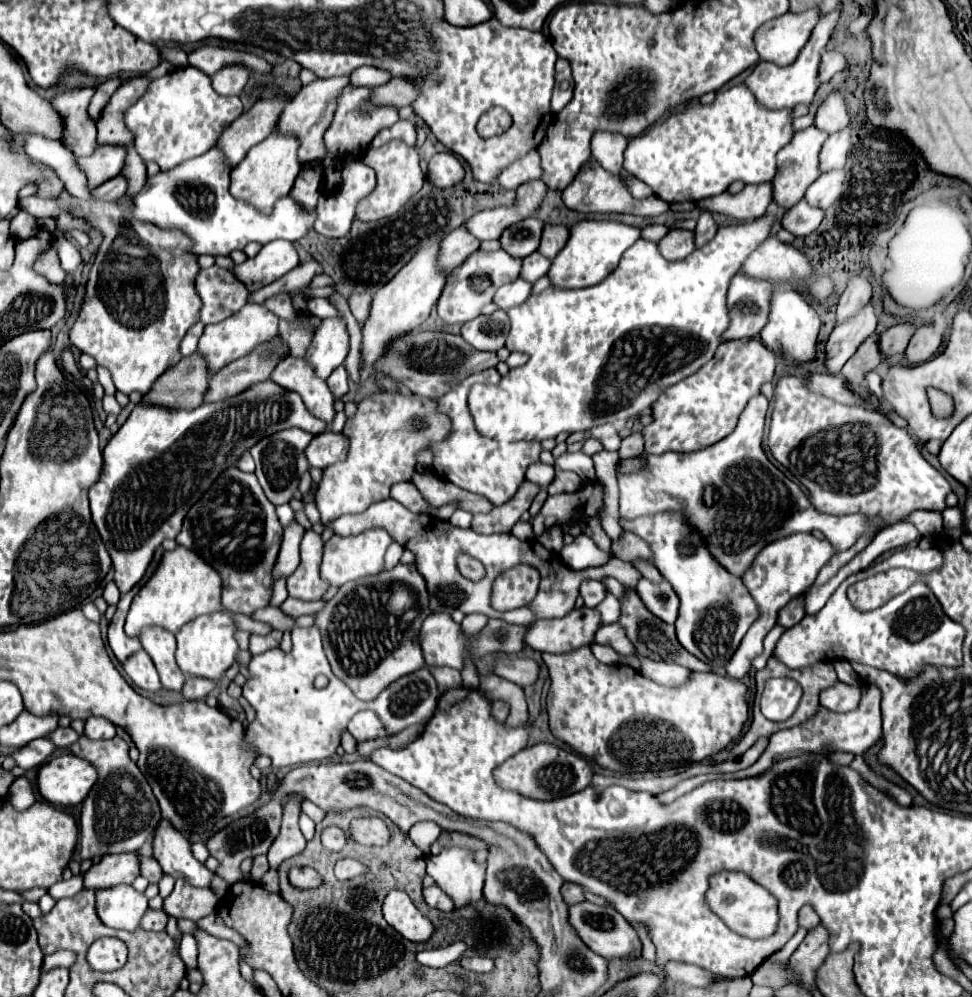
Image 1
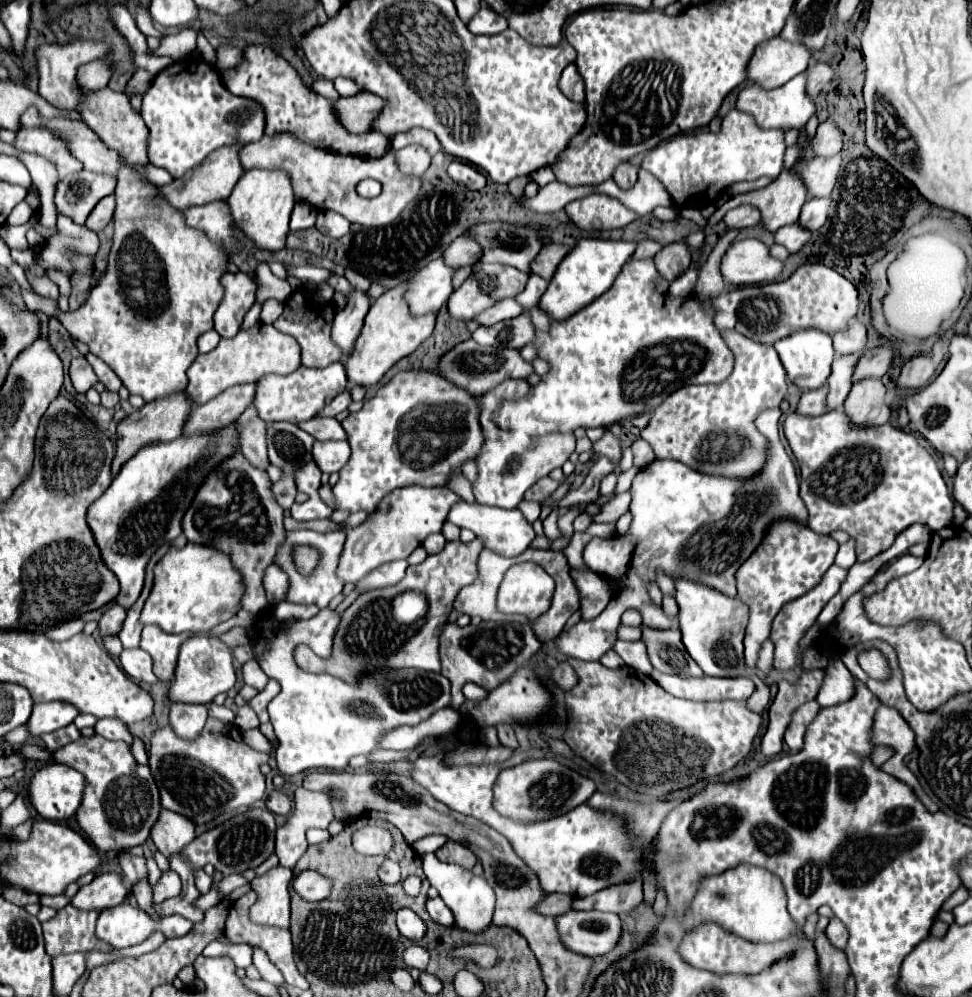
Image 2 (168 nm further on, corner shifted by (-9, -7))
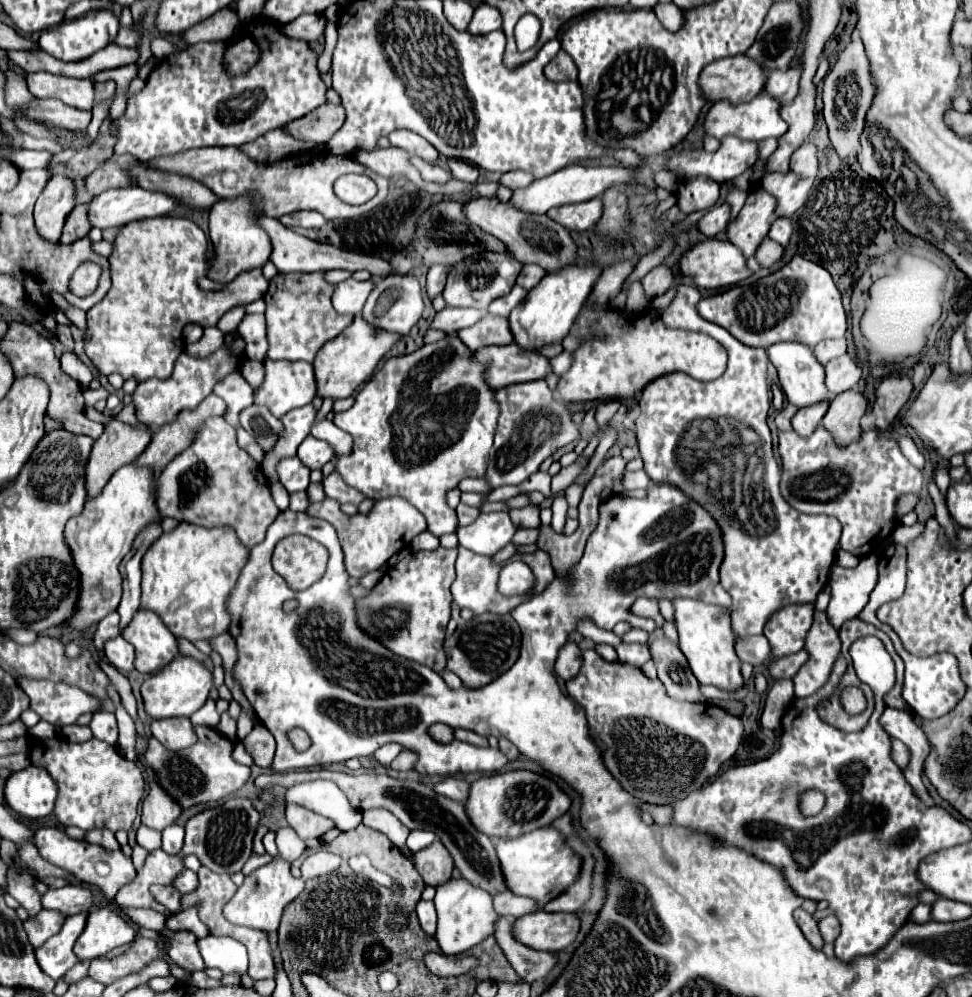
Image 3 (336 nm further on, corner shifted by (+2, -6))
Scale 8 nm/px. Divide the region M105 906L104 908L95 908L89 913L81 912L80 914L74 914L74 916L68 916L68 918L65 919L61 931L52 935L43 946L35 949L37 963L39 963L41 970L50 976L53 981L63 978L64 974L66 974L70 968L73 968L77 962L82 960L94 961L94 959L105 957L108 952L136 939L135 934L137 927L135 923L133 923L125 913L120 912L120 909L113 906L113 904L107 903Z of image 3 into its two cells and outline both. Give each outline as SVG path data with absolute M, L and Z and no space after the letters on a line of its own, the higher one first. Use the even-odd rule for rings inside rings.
M113 904L105 906L88 913L86 926L74 945L80 961L105 957L108 952L136 939L135 923Z
M87 912L68 916L61 931L35 949L37 963L53 981L63 978L64 974L80 961L75 955L74 945L86 926L87 918Z

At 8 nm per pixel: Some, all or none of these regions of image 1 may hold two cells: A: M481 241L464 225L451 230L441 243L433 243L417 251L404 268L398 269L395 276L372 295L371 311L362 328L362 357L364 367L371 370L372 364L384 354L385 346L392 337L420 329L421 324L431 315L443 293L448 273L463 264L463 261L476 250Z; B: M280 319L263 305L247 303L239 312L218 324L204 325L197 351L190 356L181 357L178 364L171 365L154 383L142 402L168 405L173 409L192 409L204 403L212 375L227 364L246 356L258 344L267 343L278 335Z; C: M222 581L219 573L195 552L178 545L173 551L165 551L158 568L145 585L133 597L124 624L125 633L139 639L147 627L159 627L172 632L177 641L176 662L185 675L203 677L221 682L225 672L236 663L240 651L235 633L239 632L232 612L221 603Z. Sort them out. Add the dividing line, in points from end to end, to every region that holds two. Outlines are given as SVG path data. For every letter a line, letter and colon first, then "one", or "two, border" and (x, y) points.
A: two, border (440, 243), (438, 252), (439, 266), (447, 273)
B: two, border (197, 350), (206, 360), (212, 374)
C: two, border (222, 608), (210, 613), (199, 614), (188, 622), (176, 635)

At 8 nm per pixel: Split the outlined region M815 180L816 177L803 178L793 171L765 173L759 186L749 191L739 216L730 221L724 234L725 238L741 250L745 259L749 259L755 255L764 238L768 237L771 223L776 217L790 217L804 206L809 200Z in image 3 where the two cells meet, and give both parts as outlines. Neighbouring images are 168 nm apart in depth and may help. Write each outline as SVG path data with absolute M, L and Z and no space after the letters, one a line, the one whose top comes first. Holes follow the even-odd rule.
M793 171L769 172L759 186L777 198L776 217L790 217L809 200L816 177L803 178Z
M760 186L751 189L743 209L731 220L725 238L741 250L745 259L755 255L764 238L768 237L771 223L776 219L777 198Z

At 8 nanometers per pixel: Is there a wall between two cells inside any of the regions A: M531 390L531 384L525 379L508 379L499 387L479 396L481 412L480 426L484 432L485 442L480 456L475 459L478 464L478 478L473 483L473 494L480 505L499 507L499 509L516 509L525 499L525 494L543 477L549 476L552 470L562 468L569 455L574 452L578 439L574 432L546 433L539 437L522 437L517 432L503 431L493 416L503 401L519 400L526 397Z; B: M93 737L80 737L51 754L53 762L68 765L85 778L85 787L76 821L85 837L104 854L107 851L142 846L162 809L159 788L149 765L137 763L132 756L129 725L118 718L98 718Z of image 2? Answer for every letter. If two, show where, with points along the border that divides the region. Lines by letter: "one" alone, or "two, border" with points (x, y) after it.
A: one
B: two, border (96, 734), (112, 740), (123, 740), (129, 744)

